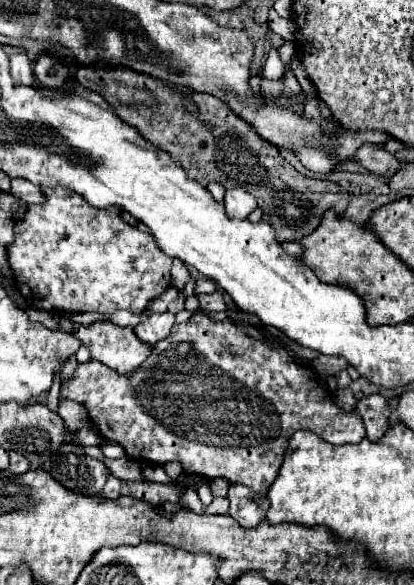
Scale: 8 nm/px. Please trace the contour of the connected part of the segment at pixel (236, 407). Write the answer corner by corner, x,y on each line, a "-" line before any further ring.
196,313
192,315
186,323
180,323
180,325
174,325
172,333
160,341
158,345
154,345
150,357
138,367
134,369
132,373
128,375
120,375
116,373
114,369
102,365
100,361
94,361
90,359
88,363
84,365
78,365
76,373
72,375
72,379
68,383
62,385
62,391
60,391
60,397
64,399
72,399
72,401
78,401
82,405
86,405
88,413
90,413
90,419
94,423
94,427
100,431
100,435
108,441
114,441
118,445
124,447
126,455
130,455
132,459
144,459
144,461
152,461
152,463
166,463
166,461
178,461
184,469
184,473
196,473
196,475
204,475
208,479
216,479
216,477
222,477
222,479
228,479
230,483
240,483
240,485
246,485
250,487
254,493
258,495
266,495
270,483
276,479
278,475
278,469
282,465
282,459
284,459
284,453
286,453
286,447
288,447
288,441
290,437
294,435
294,431
298,429
308,429
312,433
316,433
318,437
322,437
324,441
328,443
334,443
334,445
342,445
342,443
358,443
364,435
366,435
366,429
364,429
364,421
362,417
356,413
356,411
350,411
346,413
344,409
340,409
336,403
334,403
334,397
332,393
326,389
326,387
320,387
320,381
318,381
318,375
314,375
314,371
298,365
294,361
294,357
288,355
288,351
284,347
280,347
276,341
272,339
254,339
246,333
240,333
230,319
222,321
222,323
216,323
212,321
206,313

